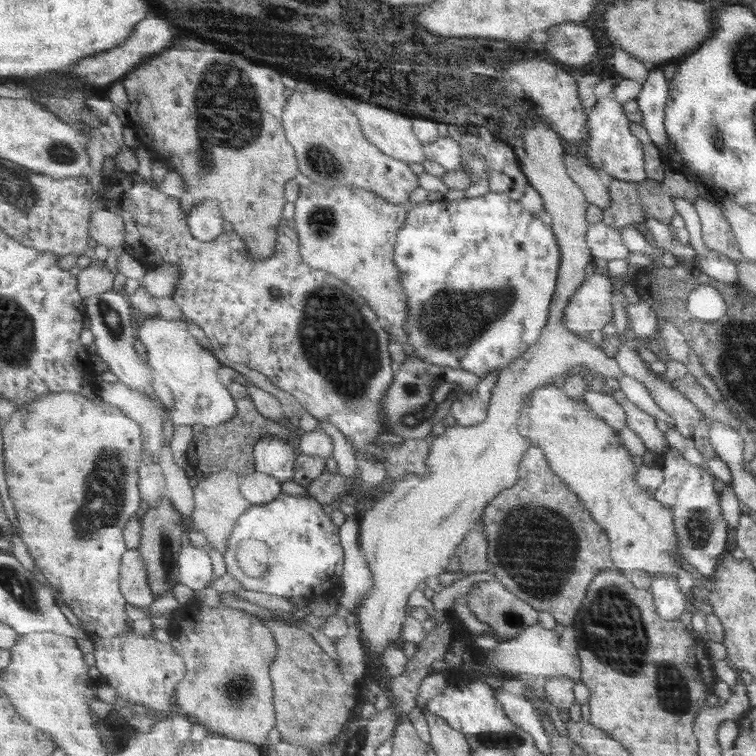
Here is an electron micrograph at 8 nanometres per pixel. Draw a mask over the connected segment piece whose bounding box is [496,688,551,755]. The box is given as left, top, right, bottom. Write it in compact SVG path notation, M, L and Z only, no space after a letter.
M503 688L496 690L497 697L504 703L508 716L510 716L520 728L524 728L524 730L530 732L530 736L534 738L534 742L540 752L550 755L549 736L546 734L530 699L525 697L524 694L512 694L512 692L508 692L508 690Z

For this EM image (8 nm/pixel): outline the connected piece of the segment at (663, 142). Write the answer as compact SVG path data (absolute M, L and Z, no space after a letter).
M663 66L650 67L646 82L641 85L637 103L642 113L642 124L660 152L669 148L664 126L665 106L669 97L669 83L664 77Z

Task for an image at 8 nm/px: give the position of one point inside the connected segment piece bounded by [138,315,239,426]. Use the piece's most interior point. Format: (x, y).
(190, 371)

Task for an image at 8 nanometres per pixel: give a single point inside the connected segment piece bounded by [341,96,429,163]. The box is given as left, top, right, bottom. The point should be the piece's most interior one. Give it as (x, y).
(395, 134)

